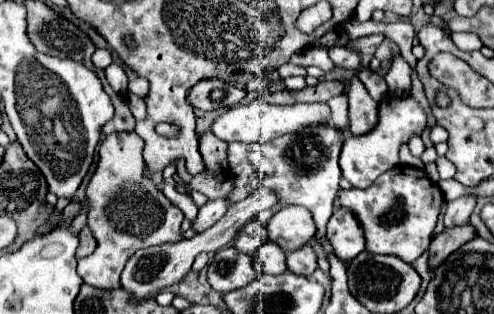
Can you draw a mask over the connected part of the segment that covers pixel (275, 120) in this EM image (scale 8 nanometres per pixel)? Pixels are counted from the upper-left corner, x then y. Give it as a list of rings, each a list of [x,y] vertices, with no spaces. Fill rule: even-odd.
[[[261,98],[251,100],[249,104],[243,106],[233,106],[219,114],[213,124],[211,132],[223,140],[223,142],[267,142],[275,140],[287,132],[299,132],[309,126],[323,126],[329,124],[331,120],[331,110],[327,104],[293,104],[293,106],[275,106],[267,104]]]

